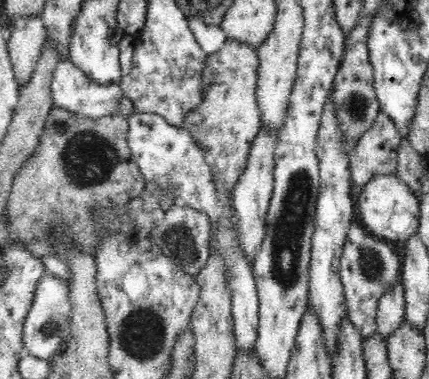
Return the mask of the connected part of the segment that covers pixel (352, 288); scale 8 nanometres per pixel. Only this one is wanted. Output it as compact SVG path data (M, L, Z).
M354 223L349 228L343 247L339 275L343 284L347 319L361 332L364 339L368 338L377 332L379 298L385 290L401 282L401 258L384 240Z

